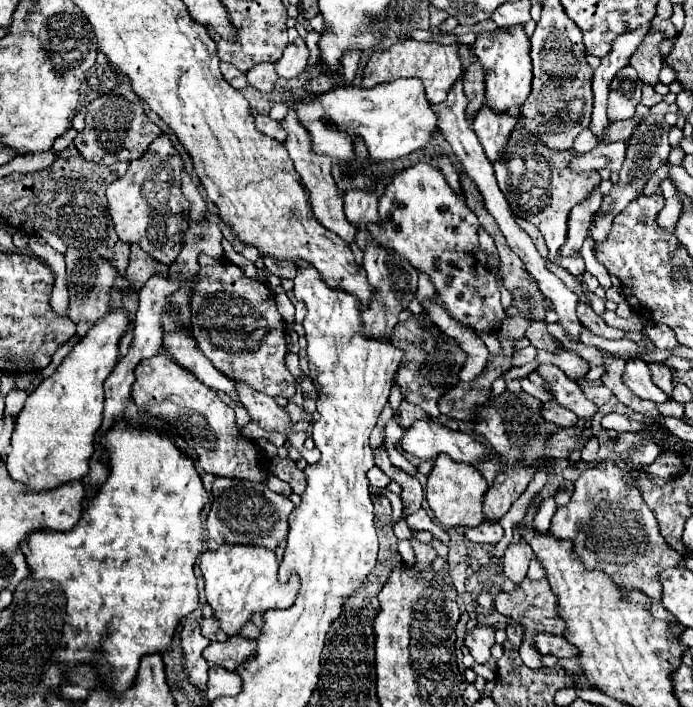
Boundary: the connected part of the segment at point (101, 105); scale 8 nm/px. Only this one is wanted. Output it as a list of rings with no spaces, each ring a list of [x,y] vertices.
[[[115,74],[115,78],[119,82],[111,88],[111,92],[101,94],[99,98],[89,102],[87,112],[85,112],[85,130],[81,130],[73,140],[75,148],[79,150],[79,154],[85,160],[91,160],[91,162],[97,162],[103,166],[109,166],[115,162],[133,162],[133,160],[141,158],[147,152],[147,146],[161,134],[161,128],[155,122],[151,122],[149,116],[145,114],[145,102],[131,90],[131,82],[127,82],[127,78],[123,78],[121,74]]]

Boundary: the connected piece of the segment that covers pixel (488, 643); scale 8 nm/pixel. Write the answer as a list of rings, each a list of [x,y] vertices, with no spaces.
[[[475,626],[465,636],[465,646],[469,648],[475,662],[487,662],[491,658],[491,646],[495,644],[495,628],[493,626]]]

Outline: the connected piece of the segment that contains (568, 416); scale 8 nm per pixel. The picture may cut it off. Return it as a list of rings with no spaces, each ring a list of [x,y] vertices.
[[[551,398],[549,402],[543,402],[543,418],[547,418],[547,422],[553,422],[555,426],[559,426],[561,430],[575,426],[579,420],[575,412],[563,408],[555,398]]]

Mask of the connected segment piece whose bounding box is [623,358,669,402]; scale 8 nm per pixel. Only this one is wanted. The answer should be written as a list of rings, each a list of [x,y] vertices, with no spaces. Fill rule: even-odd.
[[[637,358],[637,360],[629,360],[623,372],[623,382],[627,384],[627,388],[637,394],[643,400],[651,400],[651,402],[667,402],[667,394],[663,394],[663,390],[659,390],[659,386],[653,384],[651,380],[651,372],[647,368],[647,362]]]

